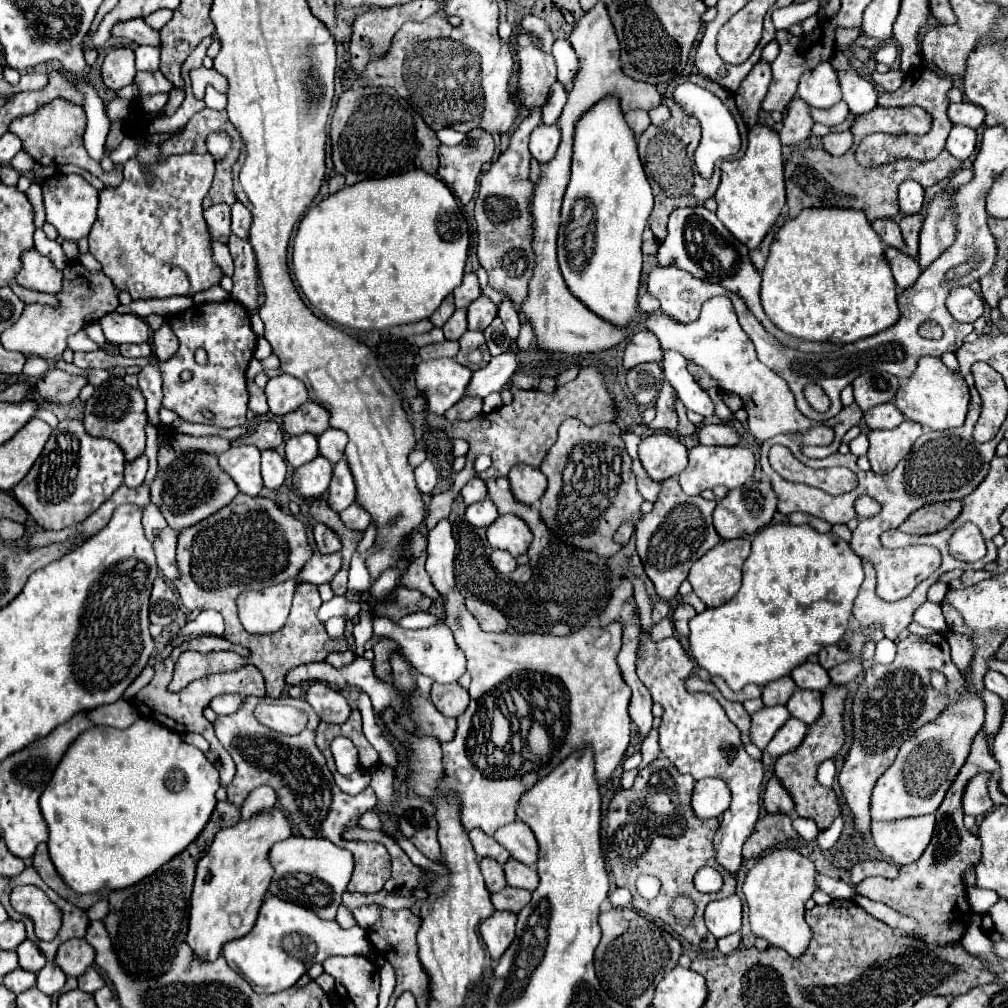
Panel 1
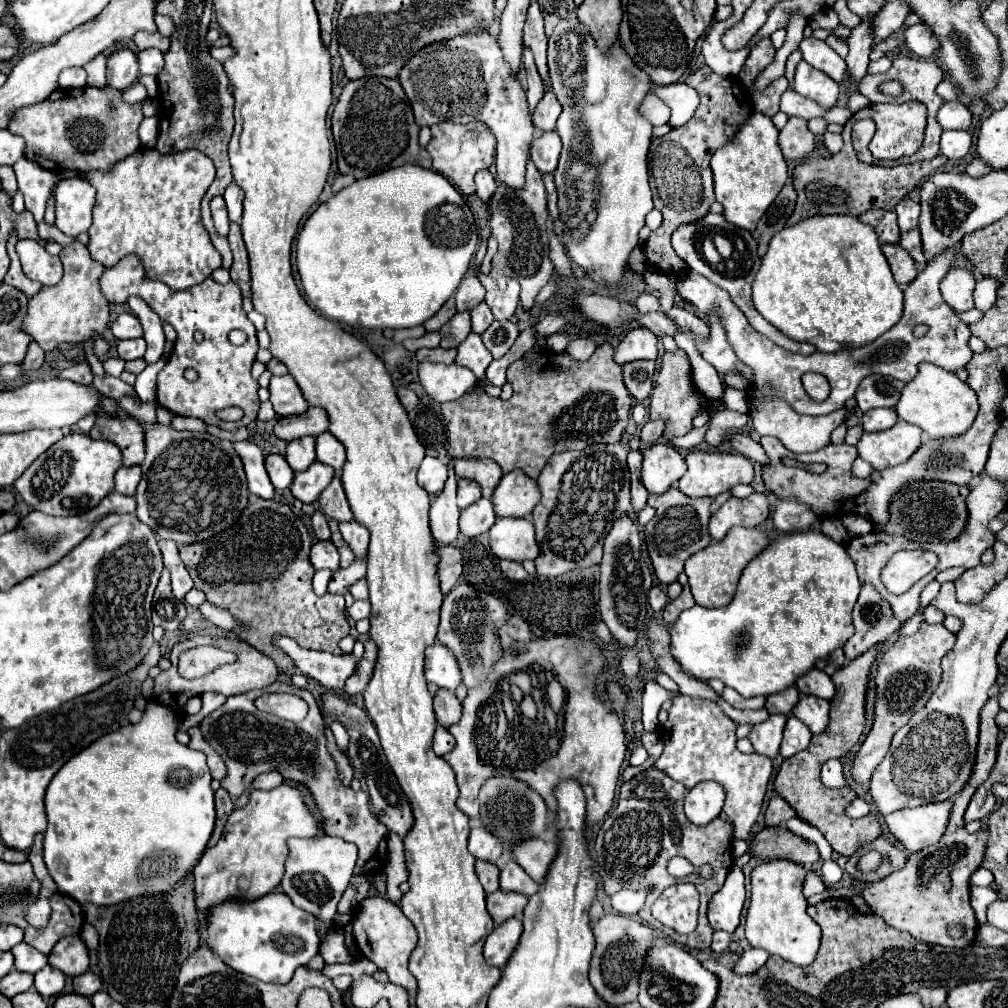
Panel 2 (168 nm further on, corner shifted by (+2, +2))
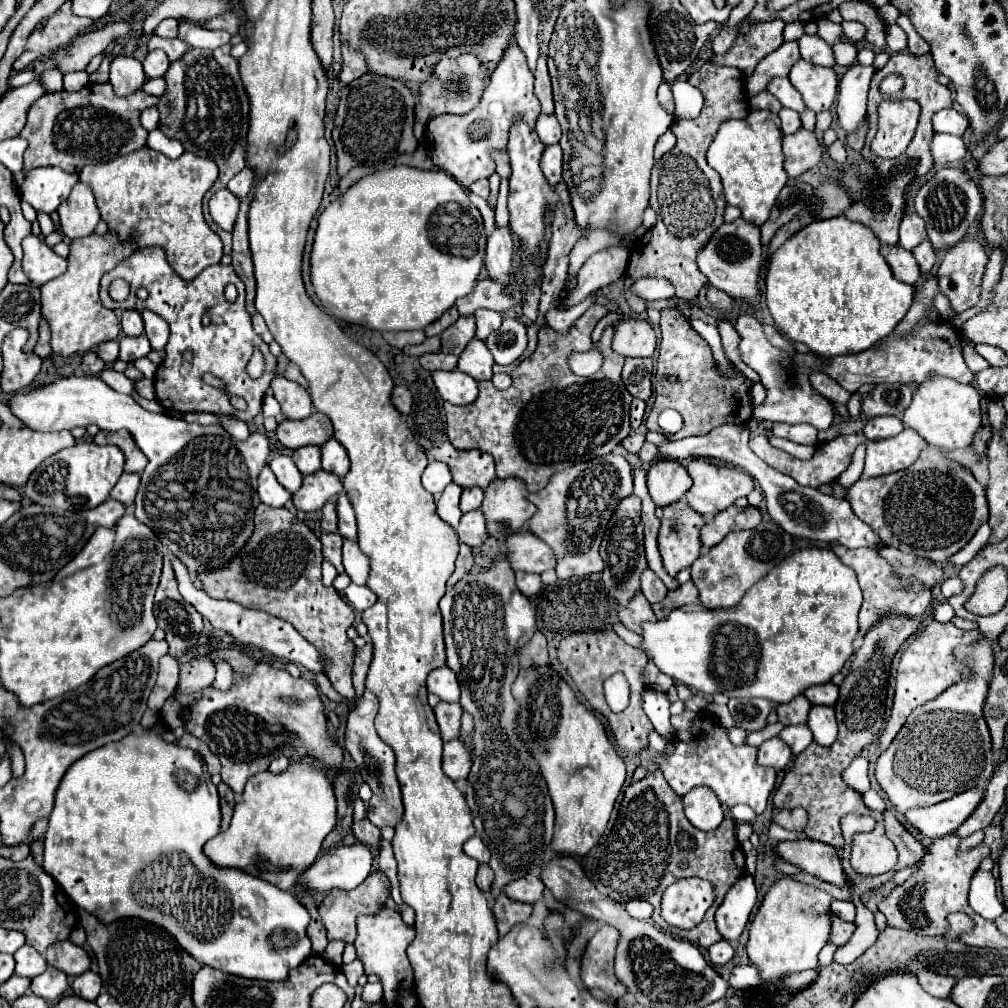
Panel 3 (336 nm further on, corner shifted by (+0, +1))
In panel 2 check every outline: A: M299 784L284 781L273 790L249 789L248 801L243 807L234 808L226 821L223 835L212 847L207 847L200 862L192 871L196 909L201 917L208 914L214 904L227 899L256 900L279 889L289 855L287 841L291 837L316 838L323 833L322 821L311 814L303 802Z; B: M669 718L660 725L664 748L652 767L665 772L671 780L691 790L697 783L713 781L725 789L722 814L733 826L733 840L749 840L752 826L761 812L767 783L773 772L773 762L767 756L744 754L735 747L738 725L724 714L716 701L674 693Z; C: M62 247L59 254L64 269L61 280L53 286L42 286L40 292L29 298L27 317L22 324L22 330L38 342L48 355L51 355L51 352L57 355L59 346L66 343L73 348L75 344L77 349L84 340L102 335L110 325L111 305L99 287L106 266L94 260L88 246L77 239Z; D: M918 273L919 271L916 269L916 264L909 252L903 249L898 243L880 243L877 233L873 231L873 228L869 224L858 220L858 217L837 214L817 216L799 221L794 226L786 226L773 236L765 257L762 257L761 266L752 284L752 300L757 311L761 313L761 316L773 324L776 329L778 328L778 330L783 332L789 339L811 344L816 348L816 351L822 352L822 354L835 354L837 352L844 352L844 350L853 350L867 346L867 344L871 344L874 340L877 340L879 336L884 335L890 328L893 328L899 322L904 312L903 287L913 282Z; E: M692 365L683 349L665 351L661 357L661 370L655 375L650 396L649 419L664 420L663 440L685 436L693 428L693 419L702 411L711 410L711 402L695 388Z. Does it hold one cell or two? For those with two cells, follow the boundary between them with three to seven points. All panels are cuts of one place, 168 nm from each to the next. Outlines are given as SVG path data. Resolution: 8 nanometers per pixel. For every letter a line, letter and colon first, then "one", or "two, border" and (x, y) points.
A: one
B: one
C: one
D: two, border (880, 243), (880, 249), (888, 263), (889, 271), (902, 287)
E: one

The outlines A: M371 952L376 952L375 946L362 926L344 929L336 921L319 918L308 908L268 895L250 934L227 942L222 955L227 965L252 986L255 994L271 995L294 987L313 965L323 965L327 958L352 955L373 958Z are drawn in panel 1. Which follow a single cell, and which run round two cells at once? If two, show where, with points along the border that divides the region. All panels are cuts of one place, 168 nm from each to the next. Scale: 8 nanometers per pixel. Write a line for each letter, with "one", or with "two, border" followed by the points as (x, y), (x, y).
A: one

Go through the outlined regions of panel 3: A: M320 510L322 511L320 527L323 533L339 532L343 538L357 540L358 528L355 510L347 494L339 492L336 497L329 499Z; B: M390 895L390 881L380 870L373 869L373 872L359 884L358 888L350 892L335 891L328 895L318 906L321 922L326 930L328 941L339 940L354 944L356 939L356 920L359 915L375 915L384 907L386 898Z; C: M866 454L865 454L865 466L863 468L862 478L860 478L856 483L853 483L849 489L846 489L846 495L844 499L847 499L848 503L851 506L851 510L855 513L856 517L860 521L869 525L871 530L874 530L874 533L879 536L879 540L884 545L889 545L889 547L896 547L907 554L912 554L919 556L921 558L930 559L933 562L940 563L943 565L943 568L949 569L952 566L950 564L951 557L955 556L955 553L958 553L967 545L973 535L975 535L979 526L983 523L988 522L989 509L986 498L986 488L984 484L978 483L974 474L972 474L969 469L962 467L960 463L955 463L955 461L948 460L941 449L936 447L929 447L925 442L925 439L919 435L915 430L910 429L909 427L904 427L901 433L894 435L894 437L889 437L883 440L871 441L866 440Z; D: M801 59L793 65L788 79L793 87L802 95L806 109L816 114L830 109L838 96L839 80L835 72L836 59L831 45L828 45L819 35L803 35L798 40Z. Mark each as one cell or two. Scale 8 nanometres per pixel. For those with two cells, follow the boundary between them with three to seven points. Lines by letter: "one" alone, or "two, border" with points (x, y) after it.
A: two, border (335, 497), (334, 504), (338, 531)
B: one
C: two, border (928, 447), (905, 468), (879, 476), (863, 477)
D: two, border (801, 59), (803, 58), (812, 64), (830, 66), (832, 68)

